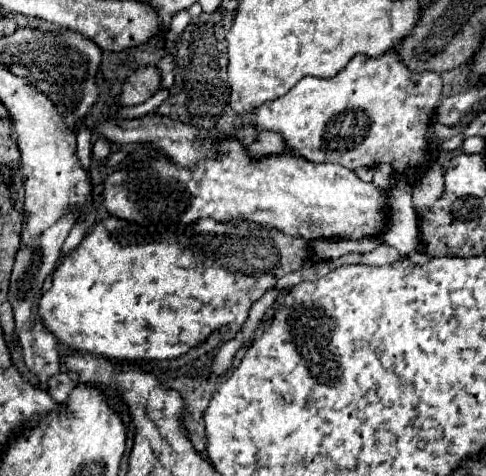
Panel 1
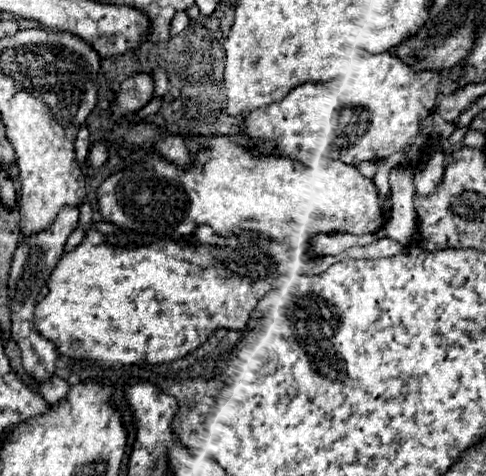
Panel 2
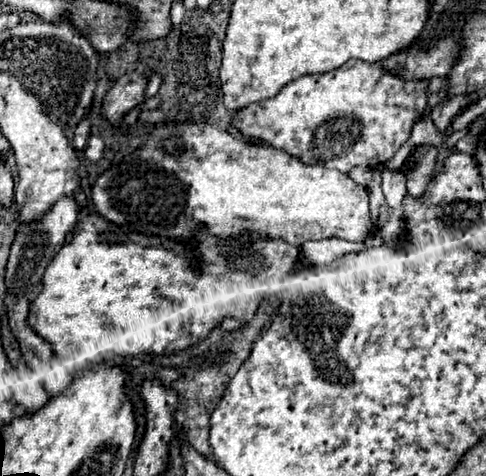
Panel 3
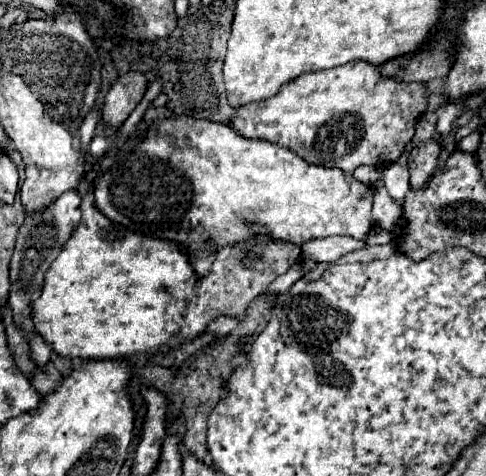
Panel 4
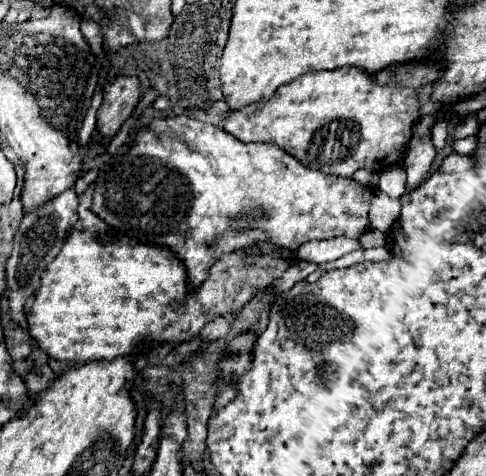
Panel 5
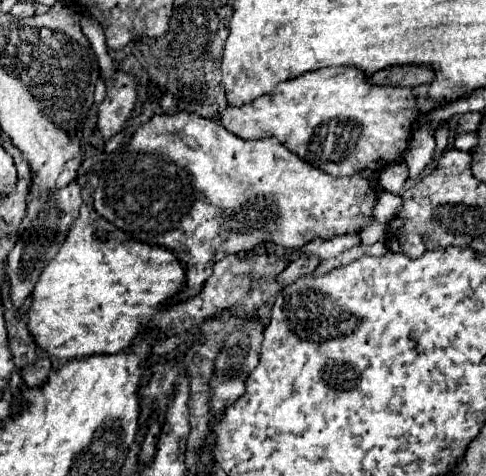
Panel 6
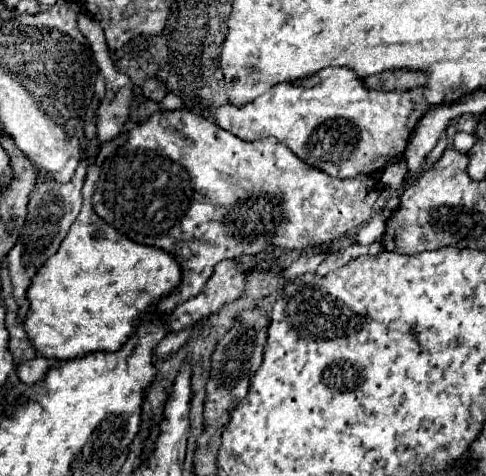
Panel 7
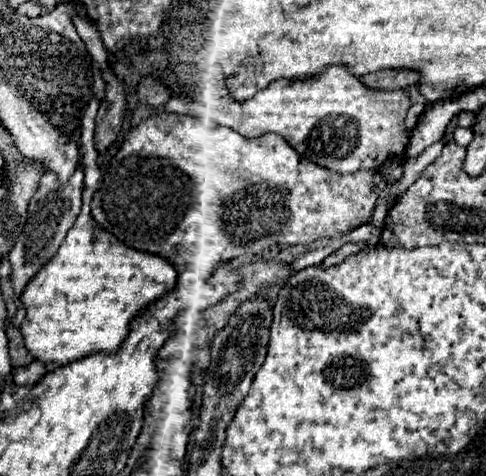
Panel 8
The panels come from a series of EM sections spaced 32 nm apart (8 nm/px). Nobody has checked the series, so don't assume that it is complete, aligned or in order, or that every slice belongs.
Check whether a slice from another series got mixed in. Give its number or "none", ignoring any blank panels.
none

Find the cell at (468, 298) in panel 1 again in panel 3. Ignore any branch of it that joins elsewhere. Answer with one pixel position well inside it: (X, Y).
(369, 389)

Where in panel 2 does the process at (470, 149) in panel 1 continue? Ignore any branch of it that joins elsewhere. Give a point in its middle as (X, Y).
(474, 139)

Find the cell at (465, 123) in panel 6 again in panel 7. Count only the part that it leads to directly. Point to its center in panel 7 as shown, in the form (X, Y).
(468, 123)

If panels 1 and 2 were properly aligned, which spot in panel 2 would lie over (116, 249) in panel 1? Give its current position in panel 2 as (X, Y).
(114, 254)

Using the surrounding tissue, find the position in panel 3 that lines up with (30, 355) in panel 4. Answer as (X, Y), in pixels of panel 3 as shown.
(25, 356)

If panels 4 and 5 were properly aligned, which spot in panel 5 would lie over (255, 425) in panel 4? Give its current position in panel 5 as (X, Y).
(253, 428)

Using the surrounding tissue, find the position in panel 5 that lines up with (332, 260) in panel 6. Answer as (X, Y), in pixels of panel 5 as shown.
(330, 263)

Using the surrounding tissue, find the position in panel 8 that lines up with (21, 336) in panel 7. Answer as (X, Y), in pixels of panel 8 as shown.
(20, 340)

